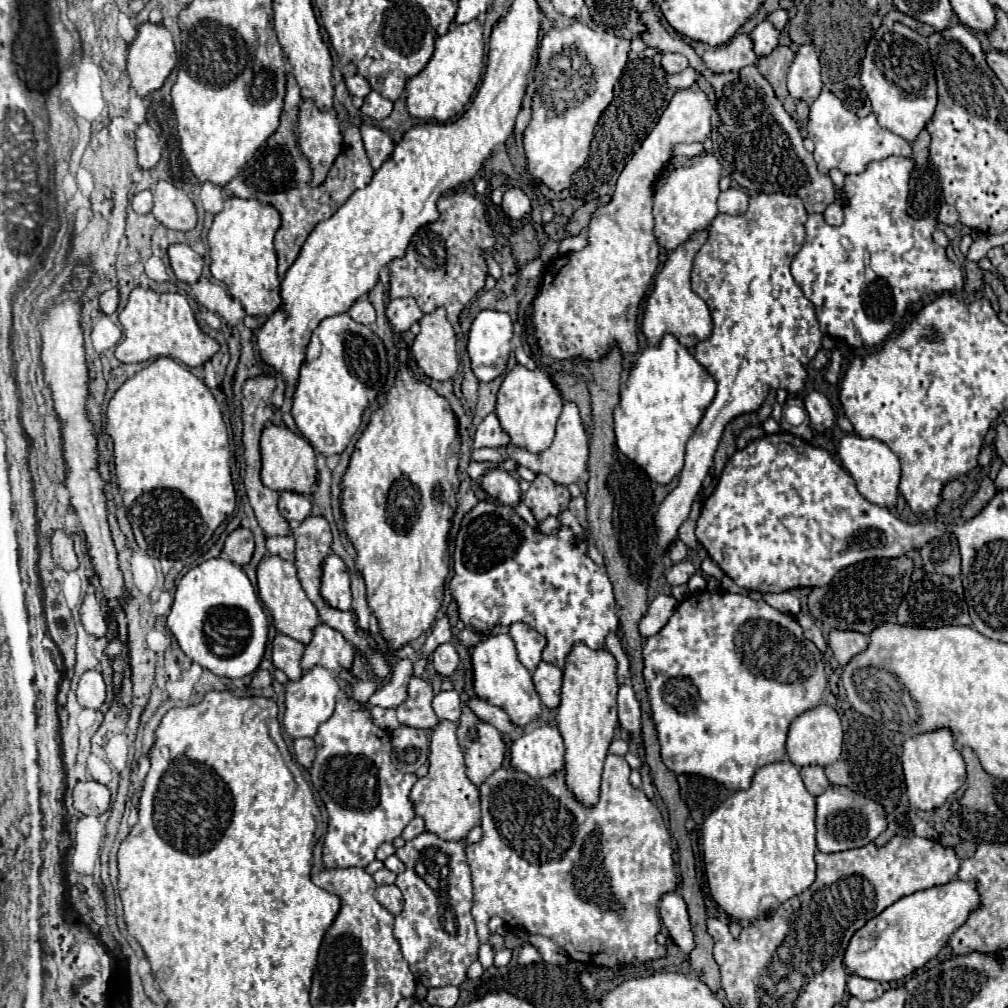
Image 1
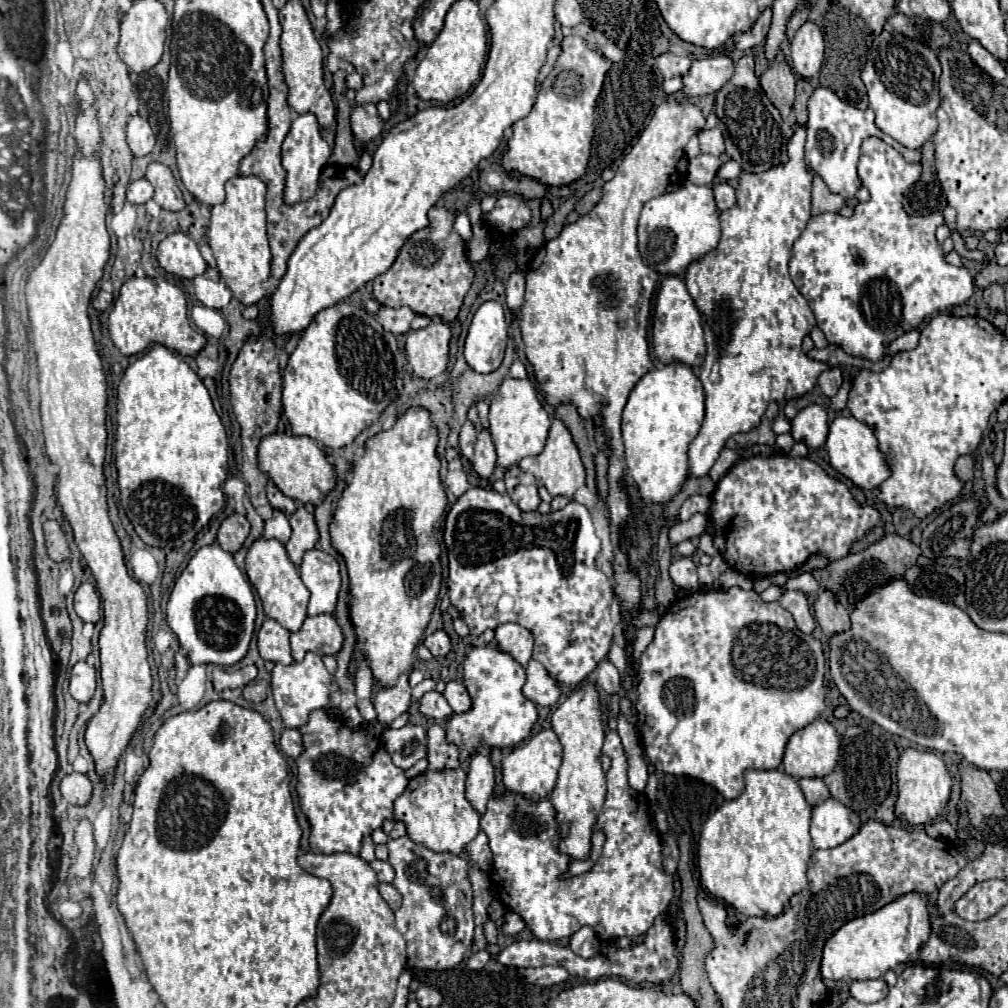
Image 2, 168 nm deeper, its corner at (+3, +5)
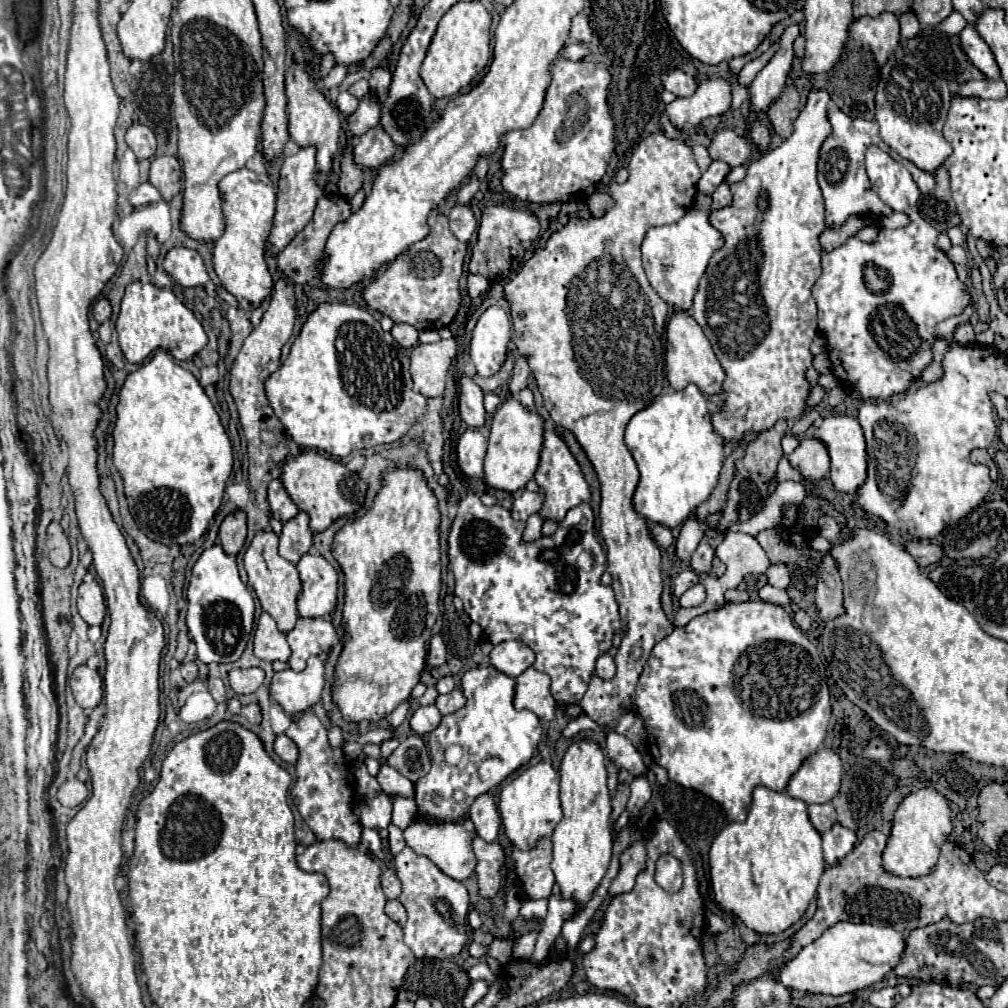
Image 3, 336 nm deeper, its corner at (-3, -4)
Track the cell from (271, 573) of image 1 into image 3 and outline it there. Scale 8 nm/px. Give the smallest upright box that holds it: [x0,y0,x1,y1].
[244,531,300,633]

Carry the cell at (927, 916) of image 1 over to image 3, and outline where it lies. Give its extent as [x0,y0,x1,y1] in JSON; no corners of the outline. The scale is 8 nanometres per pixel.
[780,923,906,995]

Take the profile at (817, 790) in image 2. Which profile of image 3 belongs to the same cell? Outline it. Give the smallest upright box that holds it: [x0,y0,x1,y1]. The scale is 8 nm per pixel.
[808,803,836,833]

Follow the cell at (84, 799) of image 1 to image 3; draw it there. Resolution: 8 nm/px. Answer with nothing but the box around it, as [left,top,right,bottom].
[58,779,88,807]

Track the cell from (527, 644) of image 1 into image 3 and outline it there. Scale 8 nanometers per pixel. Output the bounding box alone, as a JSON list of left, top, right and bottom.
[490,641,534,677]

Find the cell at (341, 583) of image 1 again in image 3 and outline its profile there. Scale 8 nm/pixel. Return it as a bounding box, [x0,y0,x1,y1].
[296,553,338,617]

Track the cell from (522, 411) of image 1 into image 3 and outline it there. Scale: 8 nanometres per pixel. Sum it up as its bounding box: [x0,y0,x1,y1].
[484,397,544,493]

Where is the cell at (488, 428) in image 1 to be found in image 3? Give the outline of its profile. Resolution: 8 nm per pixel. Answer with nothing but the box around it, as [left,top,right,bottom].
[456,429,486,479]

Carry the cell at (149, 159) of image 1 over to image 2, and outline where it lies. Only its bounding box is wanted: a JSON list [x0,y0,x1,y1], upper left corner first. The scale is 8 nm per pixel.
[128,116,156,156]

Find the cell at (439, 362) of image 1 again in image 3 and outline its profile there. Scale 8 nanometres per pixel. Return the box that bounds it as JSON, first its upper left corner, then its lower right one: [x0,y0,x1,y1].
[410,339,458,397]

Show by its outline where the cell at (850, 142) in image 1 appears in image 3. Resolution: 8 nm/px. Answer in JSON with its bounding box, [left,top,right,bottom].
[818,107,934,227]

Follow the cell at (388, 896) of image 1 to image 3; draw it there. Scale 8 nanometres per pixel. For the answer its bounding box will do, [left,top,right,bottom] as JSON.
[386,899,406,927]

